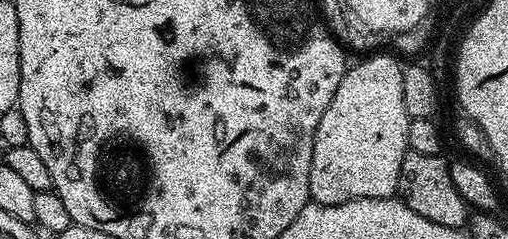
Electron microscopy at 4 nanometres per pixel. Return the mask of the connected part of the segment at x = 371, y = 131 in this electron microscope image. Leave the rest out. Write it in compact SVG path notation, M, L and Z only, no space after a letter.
M373 55L362 63L357 63L346 70L339 89L319 129L315 129L315 141L311 153L311 181L309 197L314 203L339 205L356 199L392 199L397 195L399 165L403 165L405 152L409 150L407 129L410 117L403 109L403 67L389 55Z

